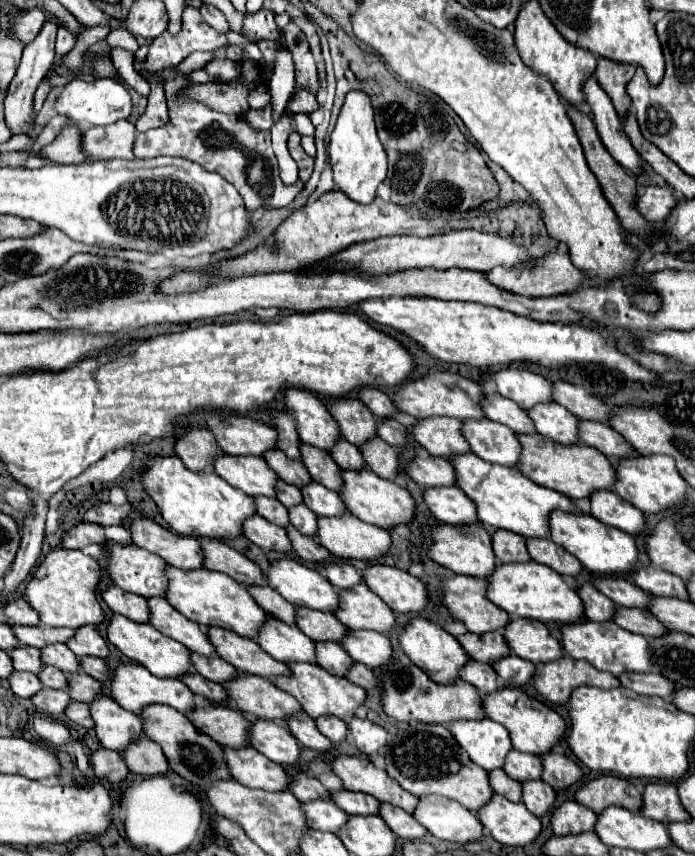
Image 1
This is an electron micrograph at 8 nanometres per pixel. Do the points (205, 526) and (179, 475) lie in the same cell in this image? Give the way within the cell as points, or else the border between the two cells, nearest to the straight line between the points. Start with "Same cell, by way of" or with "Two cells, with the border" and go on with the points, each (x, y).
Same cell, by way of (179, 499)

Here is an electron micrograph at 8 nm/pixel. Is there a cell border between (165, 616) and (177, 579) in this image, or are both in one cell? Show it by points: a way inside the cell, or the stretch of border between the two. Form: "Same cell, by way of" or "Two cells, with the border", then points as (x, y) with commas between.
Two cells, with the border (165, 597), (173, 609), (186, 616), (188, 620), (197, 622), (206, 629)

